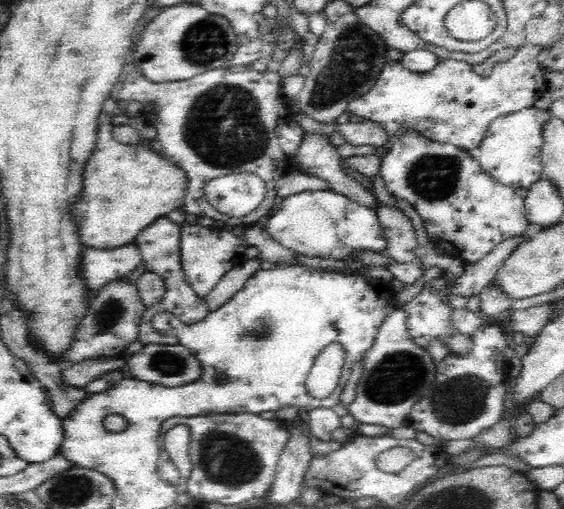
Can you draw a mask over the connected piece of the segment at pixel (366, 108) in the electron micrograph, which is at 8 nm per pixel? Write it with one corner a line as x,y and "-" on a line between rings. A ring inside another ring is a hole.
523,46
509,60
497,62
491,74
486,77
474,72
473,65
463,60
439,59
435,68
430,69
429,72
413,72
397,61
387,61
373,88
349,102
347,110
351,115
363,116
369,121
383,123
383,127
389,131
389,136
393,136
399,128
407,128
407,131
418,132
420,136
431,141
453,143
470,151
481,144
489,125
498,116
533,107
534,102
546,92
545,68
541,66
545,49
542,46

